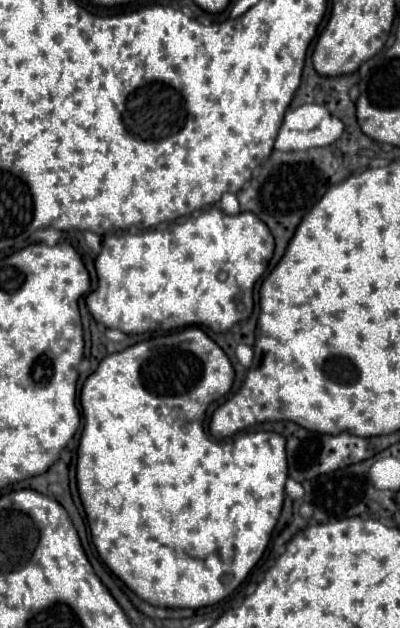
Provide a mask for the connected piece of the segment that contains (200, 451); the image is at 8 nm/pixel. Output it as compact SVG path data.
M185 328L175 334L155 338L151 342L139 342L123 352L109 354L101 360L99 368L85 380L81 388L81 406L85 414L83 436L77 450L77 484L79 496L87 514L87 522L91 528L93 544L101 556L101 560L111 568L118 579L123 580L141 600L163 606L163 608L205 608L227 598L241 584L251 568L263 556L271 532L277 524L285 498L287 480L286 440L275 432L242 432L222 441L207 438L203 430L203 418L211 402L225 396L233 386L233 366L225 352L201 330L201 328Z

